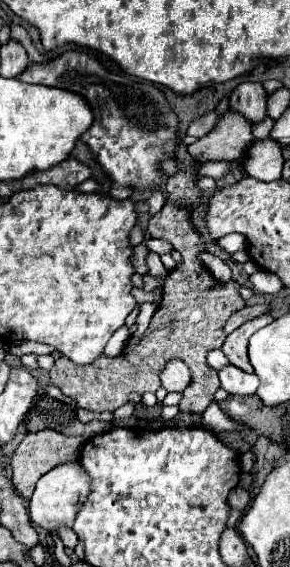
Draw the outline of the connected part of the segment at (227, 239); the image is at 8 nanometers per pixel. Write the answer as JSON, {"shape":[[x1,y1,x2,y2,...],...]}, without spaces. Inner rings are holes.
{"shape":[[242,234,224,236,224,238,218,240,218,244,220,244,220,248,222,248,224,252,228,252,228,254,234,254,234,252,238,252,238,250,246,250,246,240,244,240]]}

